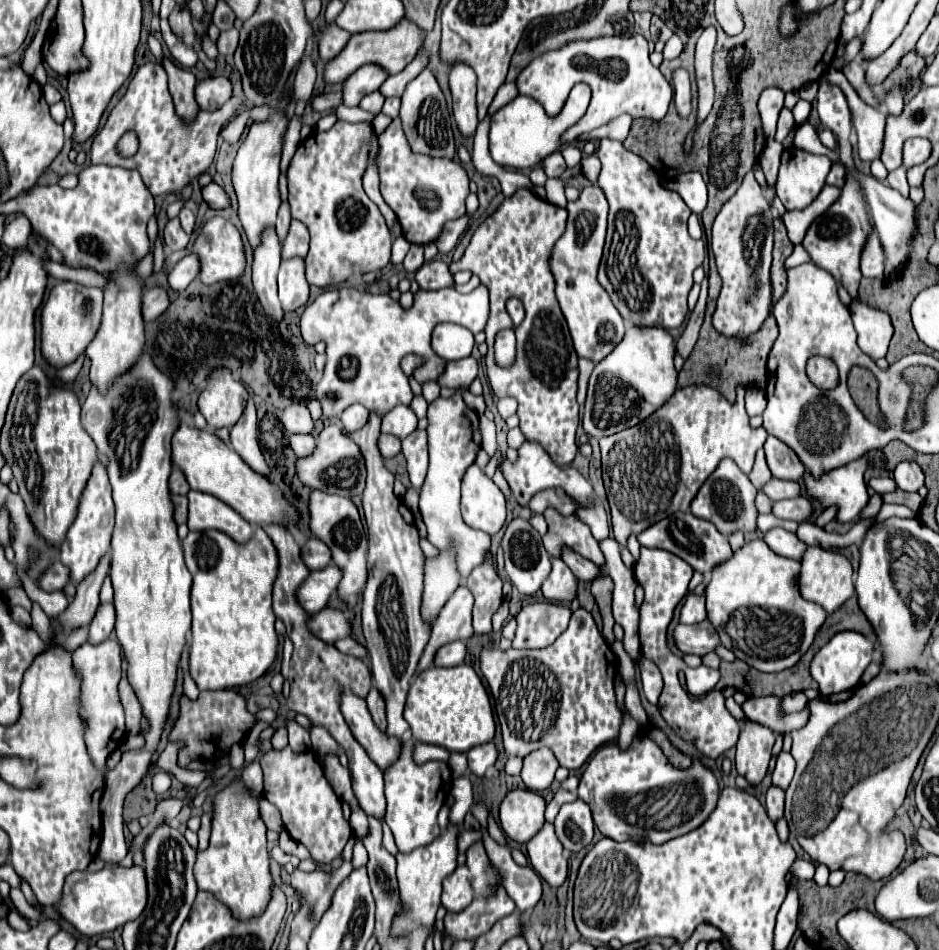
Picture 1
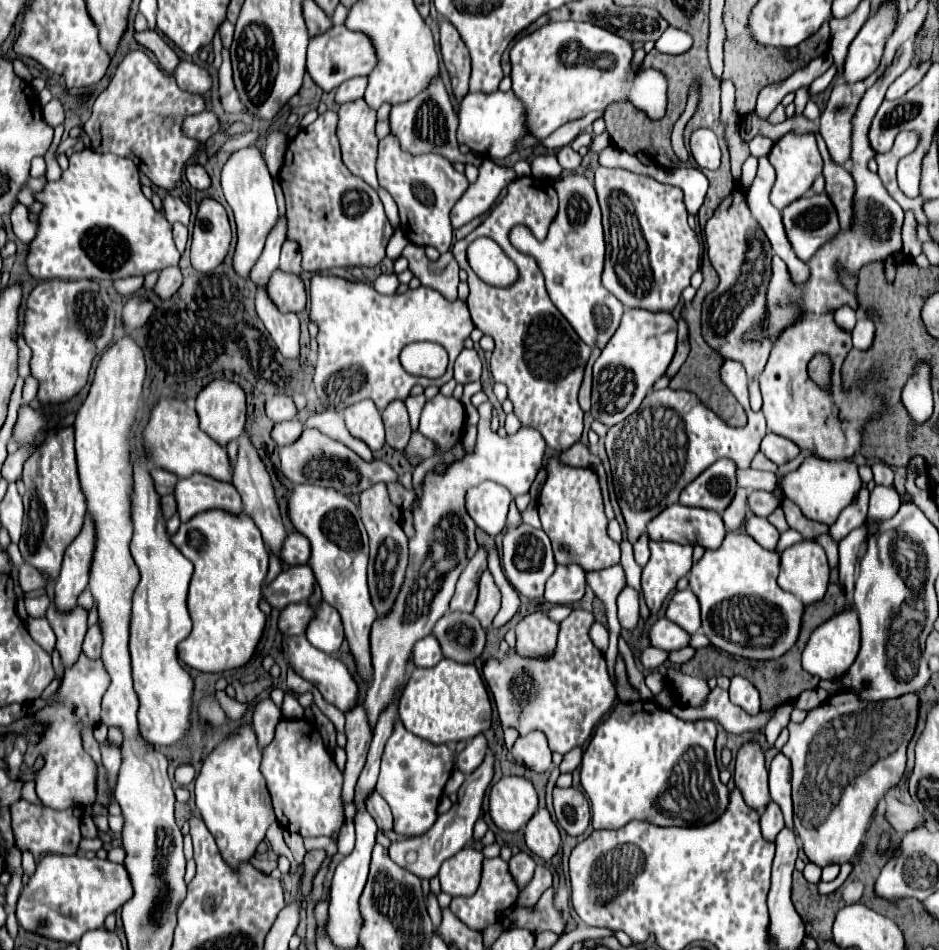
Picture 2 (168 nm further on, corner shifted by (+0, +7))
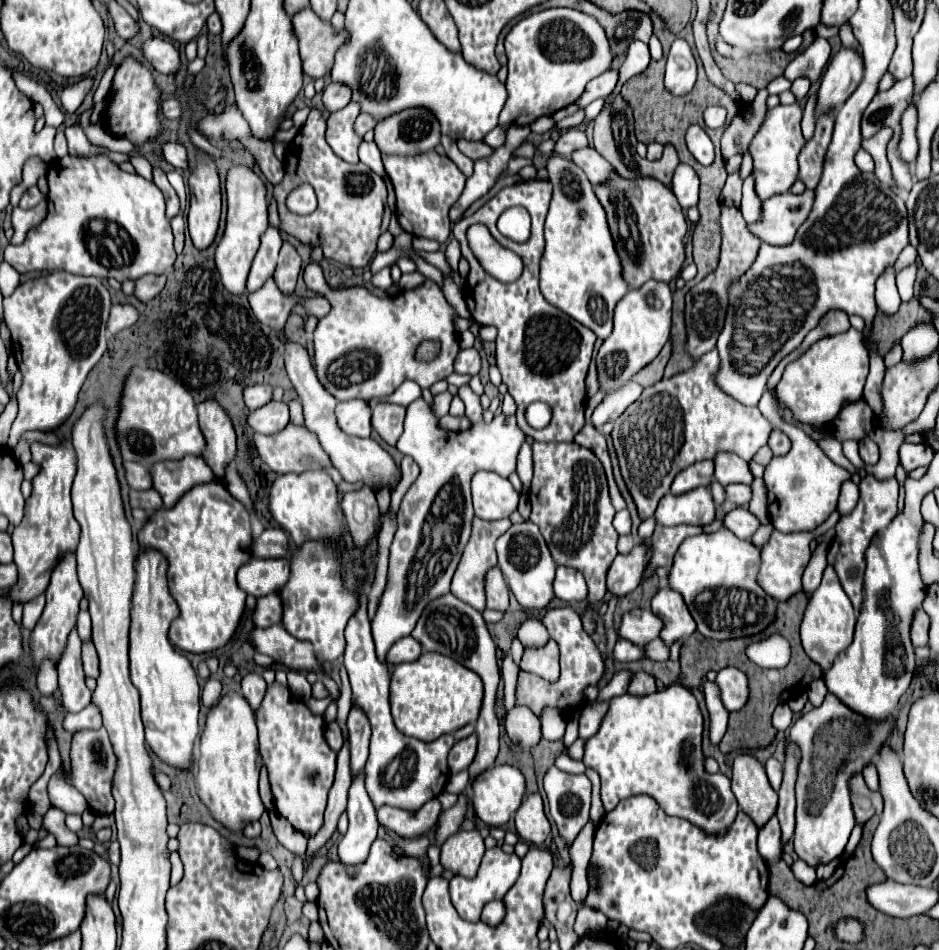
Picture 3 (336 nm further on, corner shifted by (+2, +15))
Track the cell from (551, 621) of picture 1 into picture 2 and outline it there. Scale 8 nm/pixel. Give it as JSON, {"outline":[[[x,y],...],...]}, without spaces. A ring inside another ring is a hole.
{"outline":[[[538,610],[524,616],[516,624],[516,648],[522,654],[546,654],[554,650],[560,624],[548,616],[548,610]]]}

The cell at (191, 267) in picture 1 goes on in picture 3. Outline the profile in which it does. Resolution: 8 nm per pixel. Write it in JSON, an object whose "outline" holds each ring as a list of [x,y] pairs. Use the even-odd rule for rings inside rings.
{"outline":[[[148,274],[148,276],[142,276],[140,280],[136,280],[136,286],[134,286],[134,296],[140,300],[140,302],[148,302],[152,300],[166,284],[166,276],[154,276],[154,274]]]}

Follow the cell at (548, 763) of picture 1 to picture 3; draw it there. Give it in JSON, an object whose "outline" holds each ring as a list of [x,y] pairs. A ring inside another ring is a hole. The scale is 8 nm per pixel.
{"outline":[[[514,706],[508,710],[506,732],[514,744],[520,744],[524,748],[536,746],[538,740],[542,738],[538,716],[524,706]]]}

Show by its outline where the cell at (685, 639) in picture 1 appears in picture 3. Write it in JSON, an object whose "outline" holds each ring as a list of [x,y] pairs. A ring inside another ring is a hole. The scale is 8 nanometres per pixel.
{"outline":[[[630,610],[622,616],[618,638],[628,640],[636,646],[644,646],[650,640],[658,638],[662,630],[662,620],[658,616],[652,616],[650,610]]]}

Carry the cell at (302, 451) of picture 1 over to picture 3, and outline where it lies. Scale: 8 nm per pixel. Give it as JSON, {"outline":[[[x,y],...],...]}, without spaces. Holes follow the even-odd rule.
{"outline":[[[268,402],[264,408],[252,410],[248,414],[248,426],[260,434],[274,434],[282,430],[290,420],[288,406],[284,402]]]}

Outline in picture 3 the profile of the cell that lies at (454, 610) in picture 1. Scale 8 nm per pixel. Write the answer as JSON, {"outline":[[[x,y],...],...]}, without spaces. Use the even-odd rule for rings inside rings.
{"outline":[[[474,518],[472,520],[472,534],[470,540],[464,548],[464,554],[460,558],[460,564],[456,568],[456,574],[452,578],[452,594],[456,598],[460,598],[462,602],[470,604],[472,608],[476,608],[478,612],[484,612],[486,608],[486,596],[484,596],[484,576],[490,568],[496,566],[496,550],[494,550],[494,542],[496,538],[500,538],[506,530],[510,528],[510,520],[500,520],[500,522],[488,522],[488,520],[480,520]]]}

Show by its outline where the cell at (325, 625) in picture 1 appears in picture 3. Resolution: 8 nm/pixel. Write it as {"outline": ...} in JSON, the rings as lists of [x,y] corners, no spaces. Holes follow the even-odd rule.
{"outline":[[[268,594],[258,598],[256,608],[252,612],[252,622],[256,628],[268,628],[282,622],[282,604],[278,594]]]}

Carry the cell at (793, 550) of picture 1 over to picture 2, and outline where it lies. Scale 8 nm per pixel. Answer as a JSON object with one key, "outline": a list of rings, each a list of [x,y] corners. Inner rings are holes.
{"outline":[[[750,516],[746,520],[746,532],[766,550],[776,550],[776,544],[780,540],[780,532],[766,518]]]}

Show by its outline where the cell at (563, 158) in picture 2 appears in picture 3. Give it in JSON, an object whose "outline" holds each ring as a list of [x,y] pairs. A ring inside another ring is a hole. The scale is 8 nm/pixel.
{"outline":[[[594,148],[576,150],[570,158],[586,172],[588,180],[592,182],[592,186],[606,184],[616,174],[616,170],[612,168],[612,164],[608,164],[608,160],[604,160]]]}

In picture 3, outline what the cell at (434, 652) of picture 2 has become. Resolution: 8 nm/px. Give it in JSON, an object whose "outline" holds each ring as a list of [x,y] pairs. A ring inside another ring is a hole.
{"outline":[[[406,636],[406,638],[400,638],[390,650],[388,650],[388,656],[386,656],[386,662],[396,666],[396,664],[402,664],[402,662],[412,662],[416,660],[418,656],[422,654],[422,646],[412,640],[412,636]]]}

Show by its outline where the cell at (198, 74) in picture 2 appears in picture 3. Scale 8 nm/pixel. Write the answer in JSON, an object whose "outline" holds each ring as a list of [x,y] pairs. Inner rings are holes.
{"outline":[[[152,36],[142,44],[144,58],[152,64],[154,70],[162,74],[174,74],[180,68],[180,56],[178,50],[160,36]]]}

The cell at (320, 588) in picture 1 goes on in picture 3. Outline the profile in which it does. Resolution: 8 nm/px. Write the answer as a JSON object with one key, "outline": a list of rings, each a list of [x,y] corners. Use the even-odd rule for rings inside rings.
{"outline":[[[252,558],[250,562],[242,564],[236,574],[240,590],[256,598],[278,592],[288,578],[290,578],[290,568],[286,558],[276,558],[276,560]]]}

